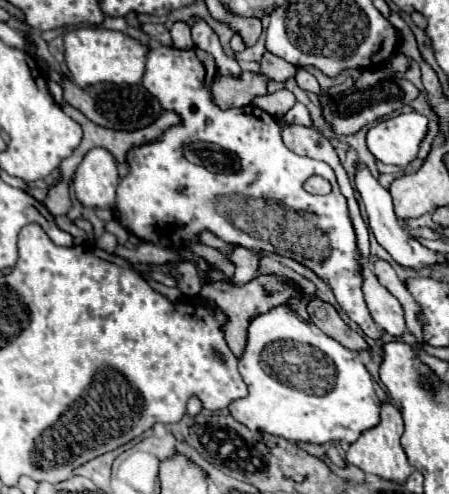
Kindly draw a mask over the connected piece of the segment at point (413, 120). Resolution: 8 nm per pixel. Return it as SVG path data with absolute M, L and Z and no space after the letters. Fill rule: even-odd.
M399 114L387 122L373 126L367 132L367 146L377 160L385 164L407 166L417 158L427 128L429 118L425 114Z

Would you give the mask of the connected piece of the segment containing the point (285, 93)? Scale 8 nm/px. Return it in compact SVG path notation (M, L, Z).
M279 90L275 94L267 94L267 96L257 96L253 102L253 106L265 110L267 114L275 116L275 114L285 114L293 108L295 104L295 96L289 92L289 90Z

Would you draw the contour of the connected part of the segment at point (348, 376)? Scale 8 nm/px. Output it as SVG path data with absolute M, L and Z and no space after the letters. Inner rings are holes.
M287 306L271 308L271 312L251 320L247 340L249 342L245 354L239 360L239 374L249 388L249 396L229 404L229 414L247 428L281 436L293 442L353 444L365 430L379 424L381 400L375 394L371 374L361 362L361 356L341 346L321 330L315 330Z

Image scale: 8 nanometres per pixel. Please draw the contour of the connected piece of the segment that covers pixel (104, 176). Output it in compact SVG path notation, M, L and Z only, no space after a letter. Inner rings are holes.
M103 148L87 152L73 178L75 196L85 208L111 210L115 206L117 184L117 162Z

